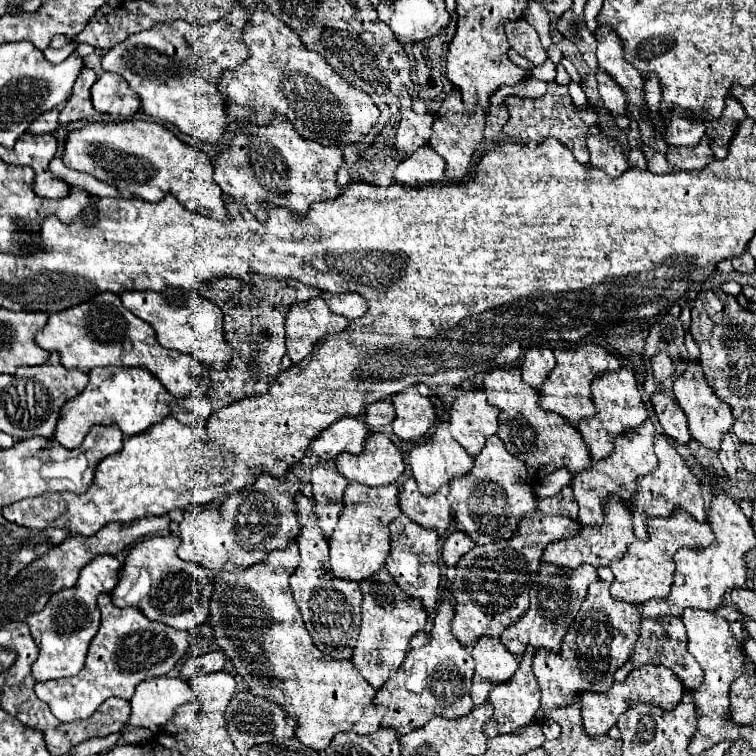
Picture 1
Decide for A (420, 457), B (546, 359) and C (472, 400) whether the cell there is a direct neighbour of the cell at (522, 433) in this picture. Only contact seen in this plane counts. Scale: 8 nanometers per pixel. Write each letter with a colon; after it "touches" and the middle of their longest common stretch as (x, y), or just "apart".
A: apart
B: touches (528, 383)
C: touches (499, 411)

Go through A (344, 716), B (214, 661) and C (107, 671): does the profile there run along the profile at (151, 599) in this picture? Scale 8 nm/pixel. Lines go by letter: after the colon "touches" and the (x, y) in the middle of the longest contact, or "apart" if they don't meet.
A: touches (209, 602)
B: apart
C: touches (147, 617)

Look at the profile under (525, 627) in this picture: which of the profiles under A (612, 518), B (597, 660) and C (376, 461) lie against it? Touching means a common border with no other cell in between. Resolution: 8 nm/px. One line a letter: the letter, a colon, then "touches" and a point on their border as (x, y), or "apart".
A: touches (569, 567)
B: touches (560, 643)
C: apart

